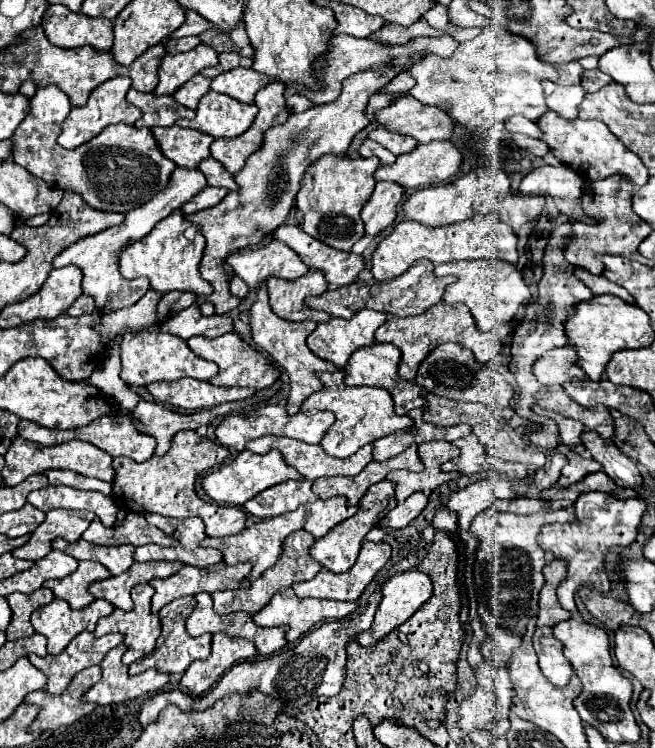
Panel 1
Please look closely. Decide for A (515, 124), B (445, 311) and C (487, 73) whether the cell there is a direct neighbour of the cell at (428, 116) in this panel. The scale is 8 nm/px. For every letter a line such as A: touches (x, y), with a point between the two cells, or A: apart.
A: apart
B: apart
C: touches (433, 105)

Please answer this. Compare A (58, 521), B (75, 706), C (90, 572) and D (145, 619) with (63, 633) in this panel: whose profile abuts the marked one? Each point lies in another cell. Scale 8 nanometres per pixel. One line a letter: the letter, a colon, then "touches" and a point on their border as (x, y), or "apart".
A: apart
B: apart
C: touches (72, 607)
D: touches (101, 617)

